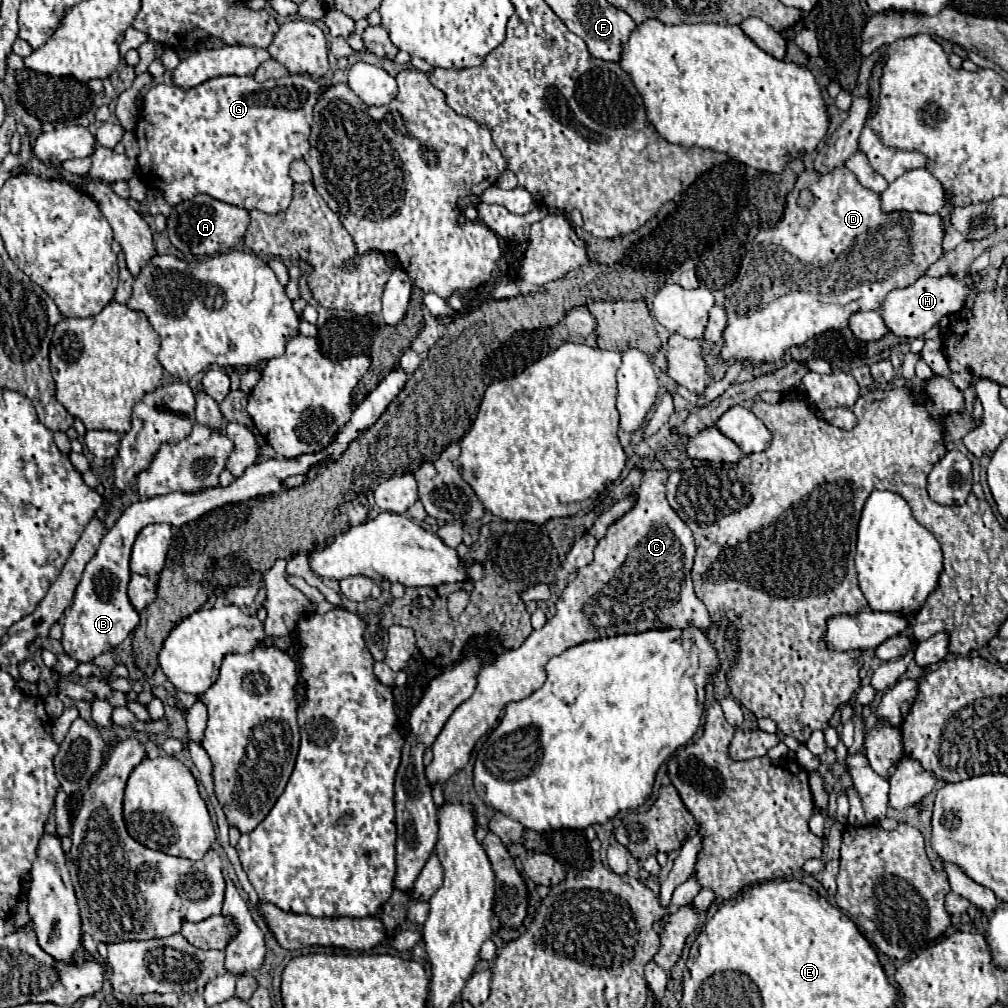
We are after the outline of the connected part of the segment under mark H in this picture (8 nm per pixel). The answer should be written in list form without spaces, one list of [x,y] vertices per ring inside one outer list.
[[[964,273],[964,275],[942,275],[942,277],[920,277],[914,285],[906,289],[894,289],[886,295],[886,301],[882,305],[882,317],[886,327],[906,339],[916,339],[922,337],[926,331],[936,327],[942,317],[960,313],[966,297],[970,295],[974,283],[976,283],[976,273]]]

